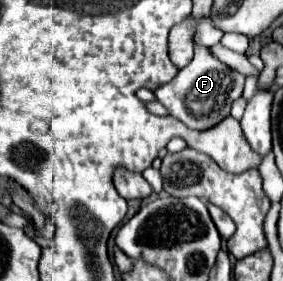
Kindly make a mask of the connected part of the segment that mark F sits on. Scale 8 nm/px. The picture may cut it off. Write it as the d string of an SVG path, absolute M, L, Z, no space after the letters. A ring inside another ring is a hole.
M194 45L194 56L191 64L187 64L183 70L177 72L173 80L167 84L161 84L153 94L157 102L161 102L171 116L187 124L195 130L207 130L219 124L225 116L229 116L233 100L237 100L243 92L243 76L223 62L219 62L207 48Z

